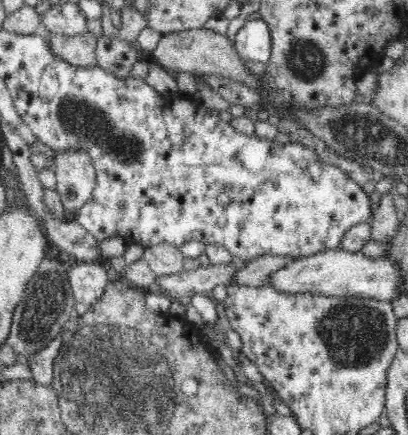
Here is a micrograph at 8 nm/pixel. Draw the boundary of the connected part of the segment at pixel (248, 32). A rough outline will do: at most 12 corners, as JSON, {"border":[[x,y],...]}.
{"border":[[245,21],[232,44],[241,60],[271,59],[271,30]]}

